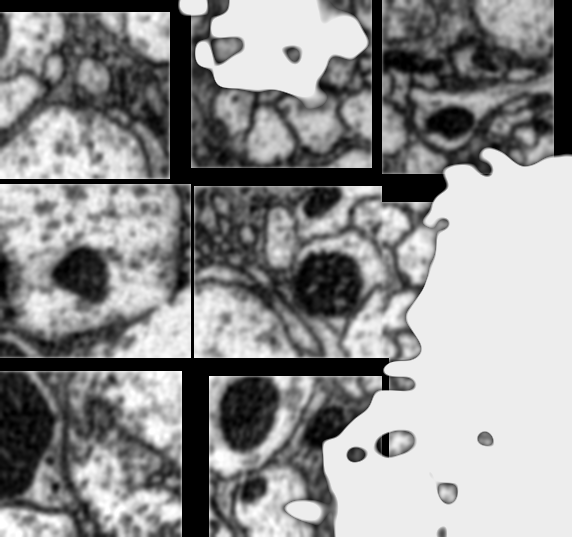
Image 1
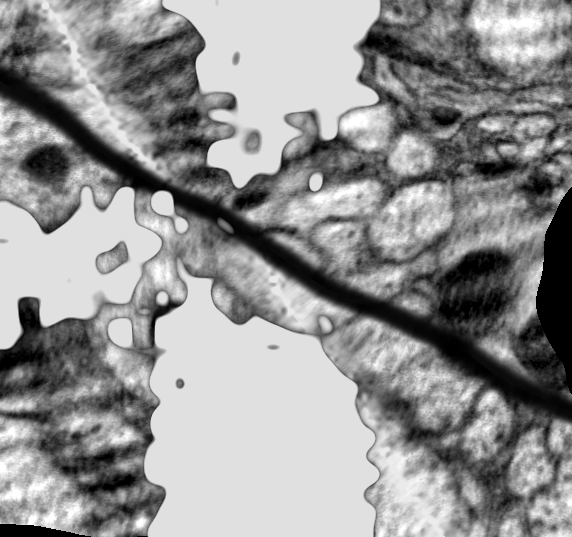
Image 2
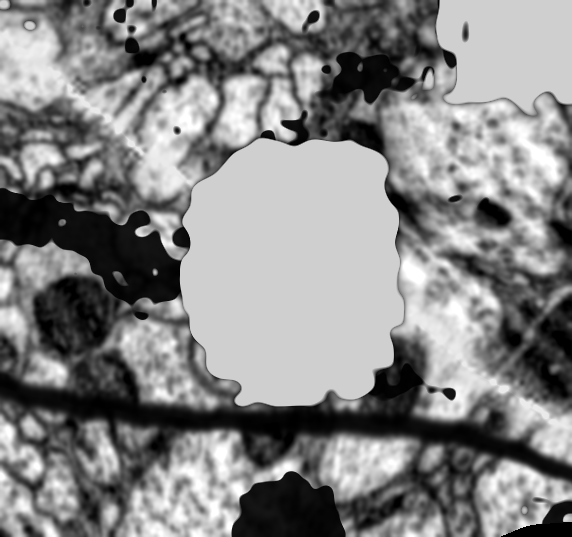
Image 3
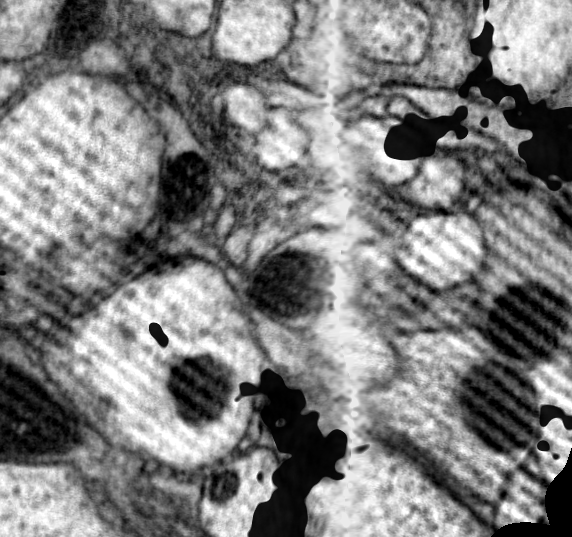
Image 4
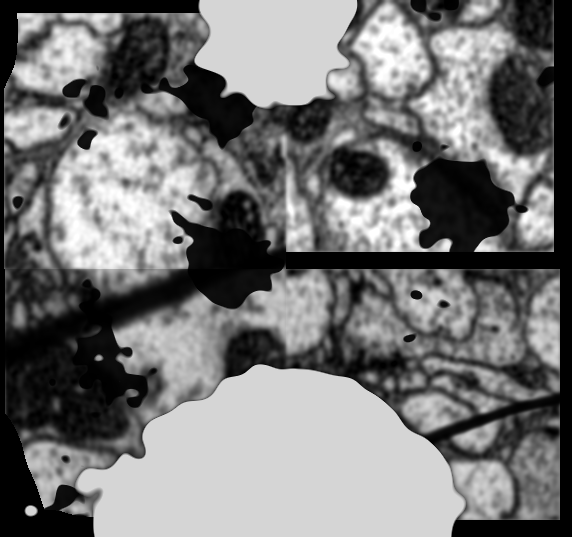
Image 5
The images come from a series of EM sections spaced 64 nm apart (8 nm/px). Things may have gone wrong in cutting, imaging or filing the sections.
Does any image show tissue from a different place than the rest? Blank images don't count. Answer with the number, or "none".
none

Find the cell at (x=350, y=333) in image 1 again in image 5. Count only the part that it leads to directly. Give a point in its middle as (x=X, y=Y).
(x=394, y=63)

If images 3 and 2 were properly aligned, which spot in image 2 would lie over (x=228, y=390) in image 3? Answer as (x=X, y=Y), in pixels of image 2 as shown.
(x=343, y=323)

